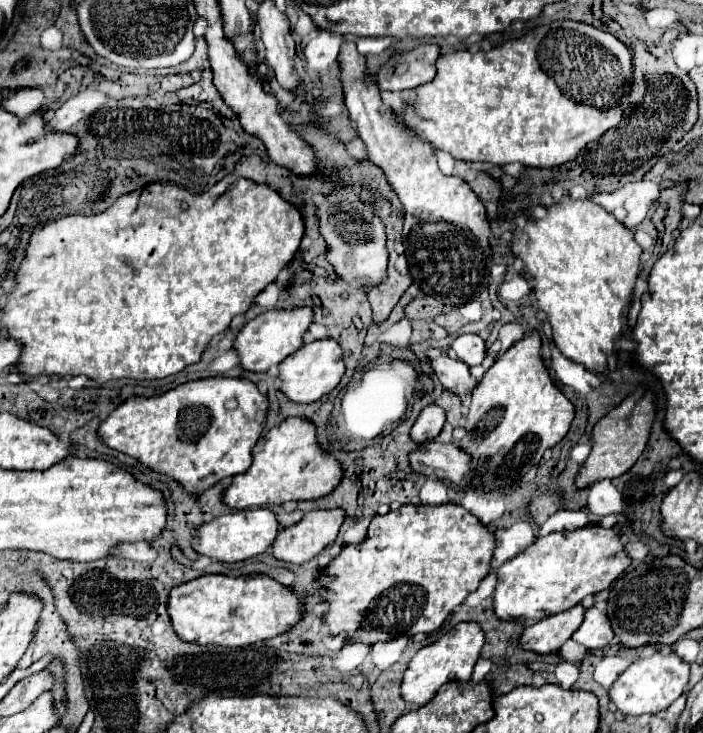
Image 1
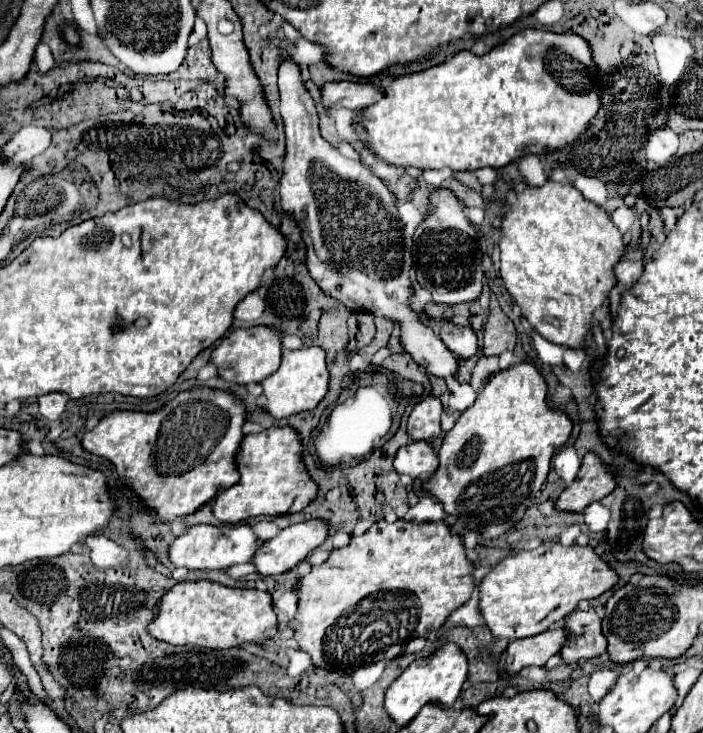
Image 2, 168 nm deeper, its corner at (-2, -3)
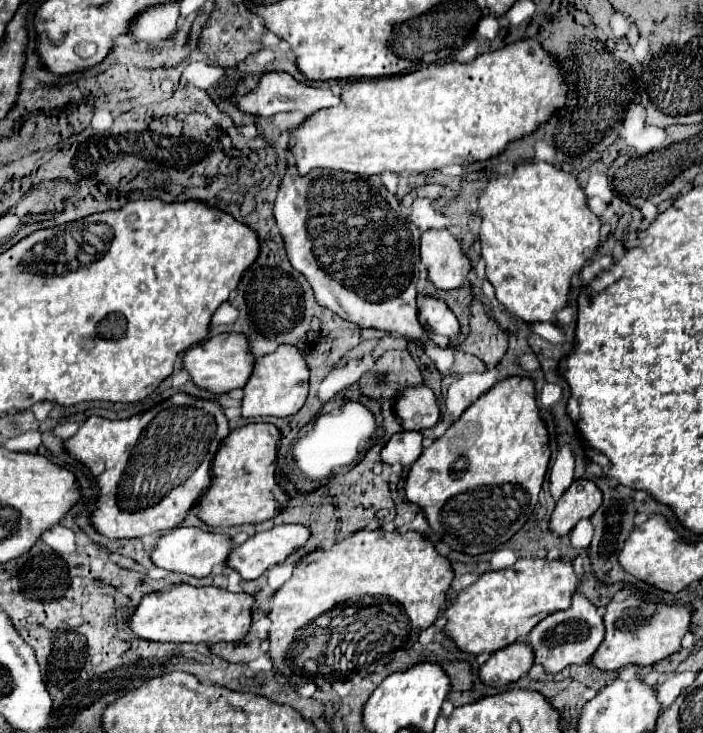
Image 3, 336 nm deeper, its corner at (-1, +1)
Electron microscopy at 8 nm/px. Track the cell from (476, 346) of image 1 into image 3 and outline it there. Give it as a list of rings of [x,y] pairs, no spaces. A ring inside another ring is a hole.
[[[425,297],[423,307],[419,311],[419,321],[423,327],[427,327],[431,333],[445,335],[449,339],[457,339],[459,335],[459,321],[453,315],[453,311],[435,297]]]

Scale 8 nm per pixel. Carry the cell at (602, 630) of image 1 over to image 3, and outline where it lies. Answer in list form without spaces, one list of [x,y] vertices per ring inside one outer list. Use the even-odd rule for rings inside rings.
[[[575,593],[569,609],[551,613],[549,617],[545,617],[541,623],[537,623],[531,629],[527,643],[533,645],[535,663],[541,663],[547,673],[555,675],[561,669],[565,669],[567,665],[589,661],[593,657],[593,653],[597,651],[597,647],[601,645],[603,635],[605,635],[605,627],[603,627],[601,615],[597,613],[597,607],[581,593]]]

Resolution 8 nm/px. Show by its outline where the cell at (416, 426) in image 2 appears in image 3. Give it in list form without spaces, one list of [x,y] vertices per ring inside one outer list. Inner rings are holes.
[[[409,387],[401,391],[395,403],[395,413],[405,431],[423,431],[435,427],[439,419],[439,405],[429,387]]]

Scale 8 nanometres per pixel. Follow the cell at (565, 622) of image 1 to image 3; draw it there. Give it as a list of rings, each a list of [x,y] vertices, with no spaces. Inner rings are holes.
[[[517,641],[509,649],[493,653],[487,663],[481,665],[479,675],[487,685],[507,685],[529,673],[533,667],[533,647],[527,641]]]

